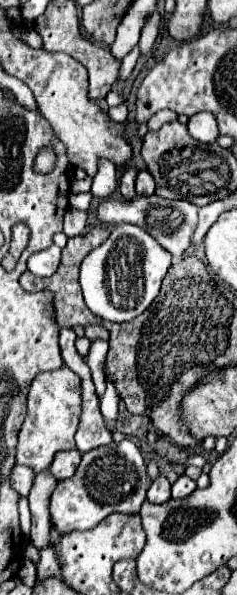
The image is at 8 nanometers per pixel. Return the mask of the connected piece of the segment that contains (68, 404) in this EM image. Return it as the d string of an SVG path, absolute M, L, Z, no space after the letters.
M66 366L38 374L28 392L28 412L24 426L18 434L16 462L30 466L34 472L44 472L52 464L56 452L74 450L76 448L74 434L78 428L80 412L82 412L82 398L78 374L70 372L70 368Z

